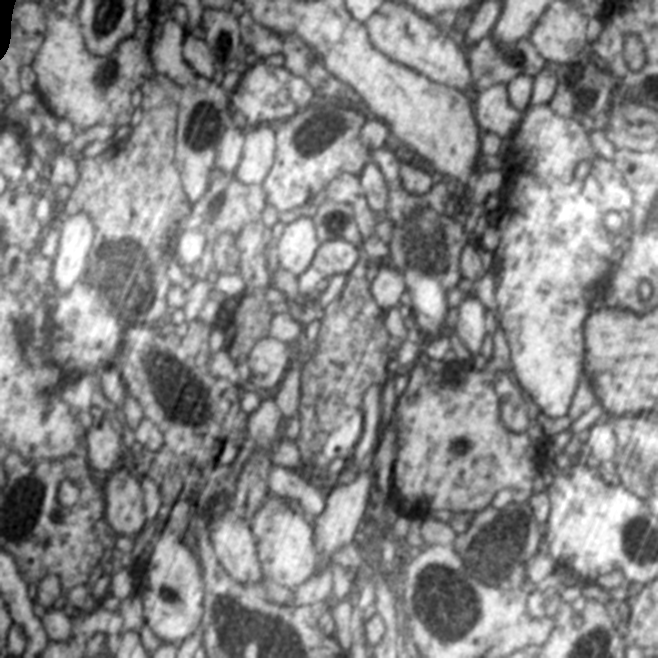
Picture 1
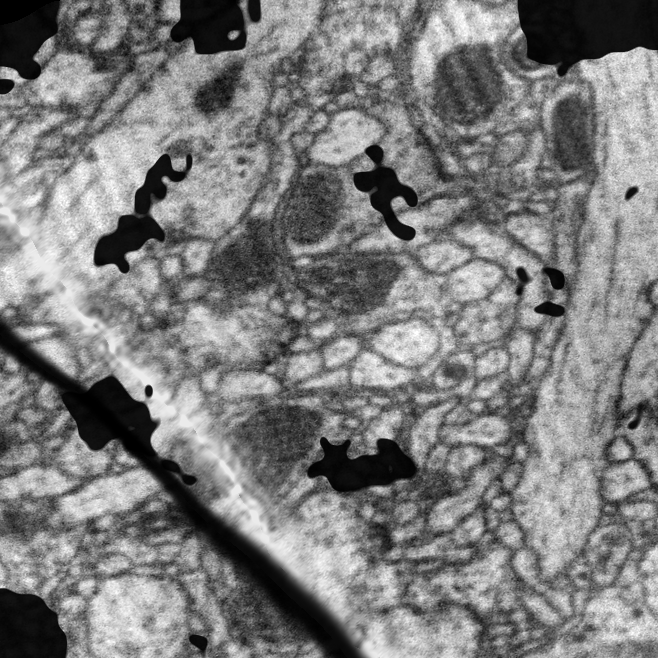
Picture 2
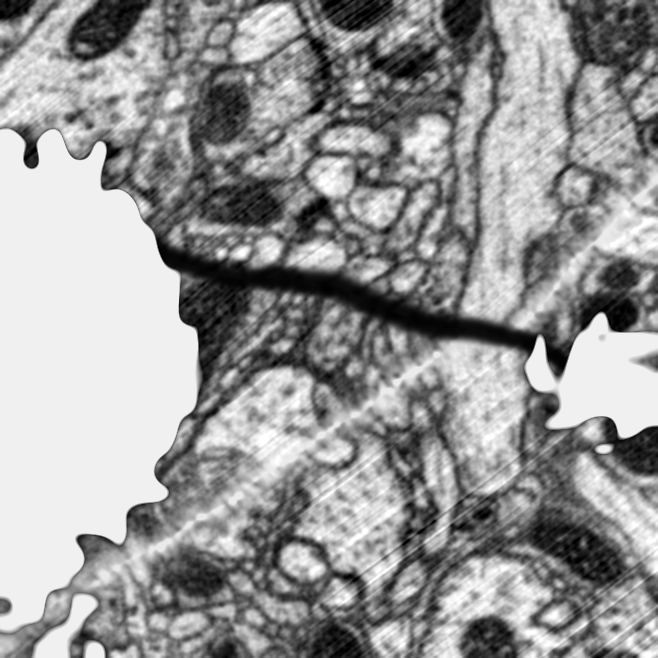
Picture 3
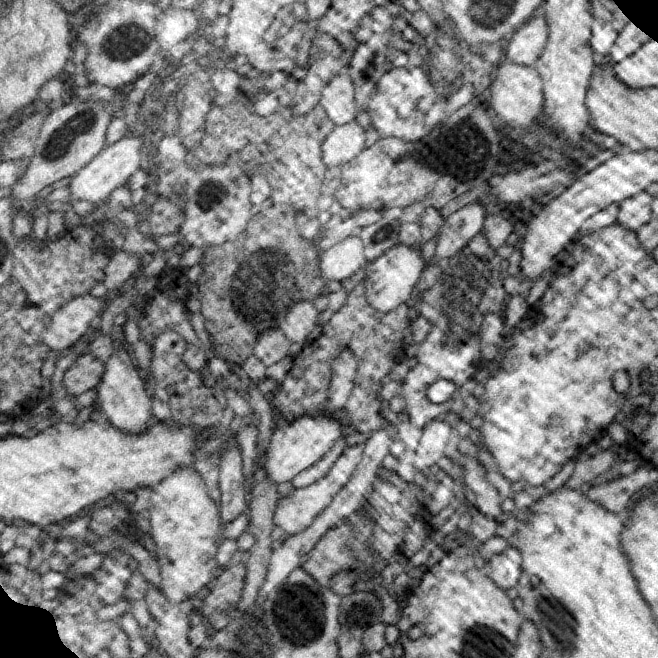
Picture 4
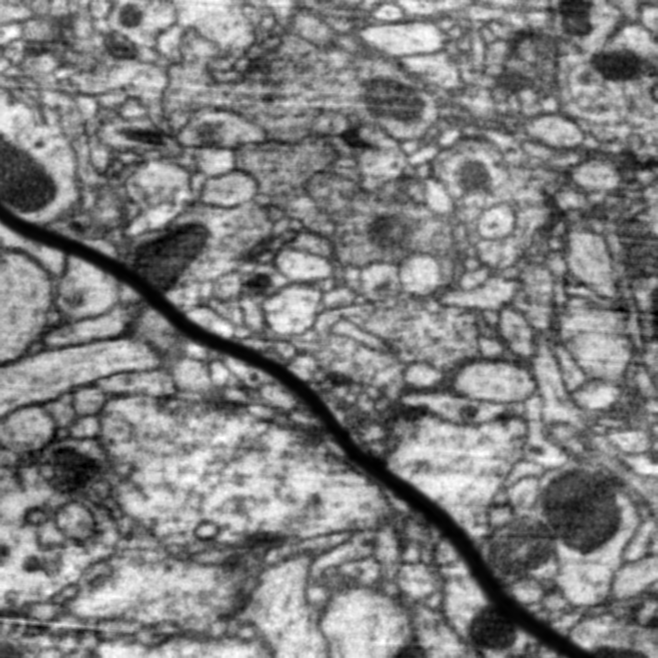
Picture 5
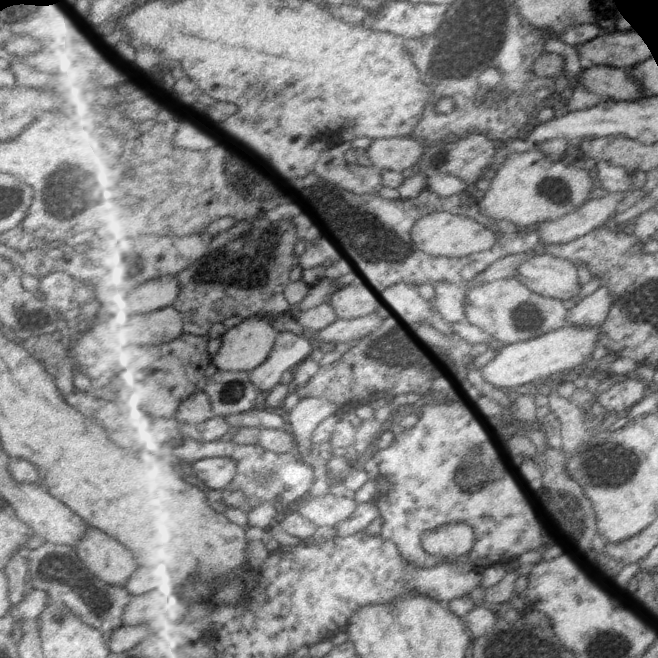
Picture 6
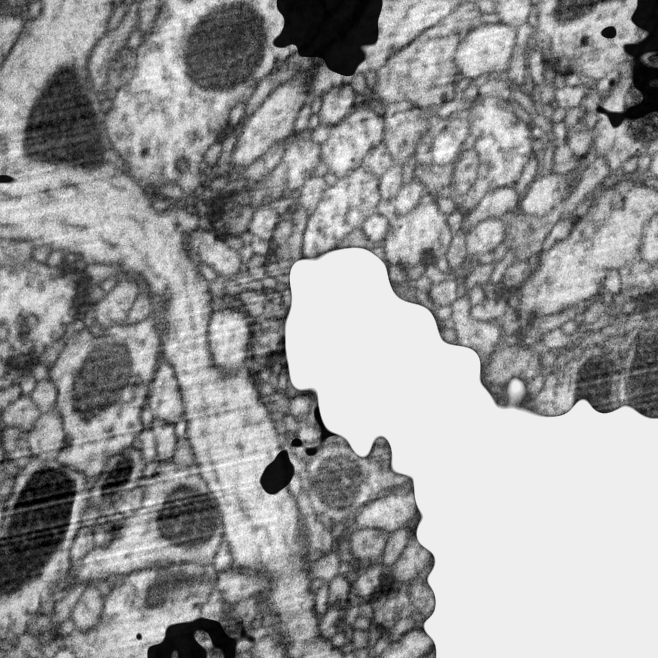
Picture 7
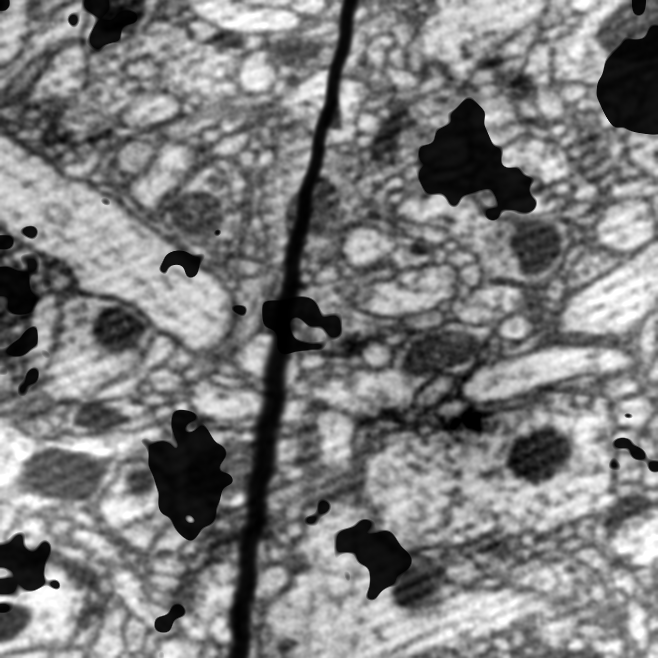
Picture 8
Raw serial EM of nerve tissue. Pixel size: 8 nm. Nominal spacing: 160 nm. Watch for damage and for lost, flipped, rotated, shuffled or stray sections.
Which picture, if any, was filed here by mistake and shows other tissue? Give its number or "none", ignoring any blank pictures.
none

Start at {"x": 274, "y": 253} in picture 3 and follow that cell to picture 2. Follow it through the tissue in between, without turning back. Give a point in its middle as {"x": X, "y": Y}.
{"x": 338, "y": 353}

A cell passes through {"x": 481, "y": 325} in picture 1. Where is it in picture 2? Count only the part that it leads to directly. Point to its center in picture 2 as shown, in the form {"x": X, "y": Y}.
{"x": 448, "y": 511}

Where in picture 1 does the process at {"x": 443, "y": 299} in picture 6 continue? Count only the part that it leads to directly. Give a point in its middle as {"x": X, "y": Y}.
{"x": 284, "y": 484}

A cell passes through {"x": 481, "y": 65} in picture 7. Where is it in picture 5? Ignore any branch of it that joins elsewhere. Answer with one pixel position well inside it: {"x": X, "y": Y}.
{"x": 91, "y": 287}

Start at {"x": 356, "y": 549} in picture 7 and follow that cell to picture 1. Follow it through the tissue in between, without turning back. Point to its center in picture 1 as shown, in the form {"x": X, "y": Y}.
{"x": 124, "y": 511}

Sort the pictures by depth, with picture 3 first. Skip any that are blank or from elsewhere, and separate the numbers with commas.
3, 2, 6, 1, 5, 4, 8, 7

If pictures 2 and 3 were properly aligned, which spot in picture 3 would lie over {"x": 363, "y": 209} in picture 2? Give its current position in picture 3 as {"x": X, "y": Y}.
{"x": 270, "y": 114}

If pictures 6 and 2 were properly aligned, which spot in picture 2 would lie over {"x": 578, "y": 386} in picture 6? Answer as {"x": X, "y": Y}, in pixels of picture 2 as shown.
{"x": 152, "y": 523}

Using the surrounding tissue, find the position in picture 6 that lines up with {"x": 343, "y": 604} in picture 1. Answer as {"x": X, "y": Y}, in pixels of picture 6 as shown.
{"x": 589, "y": 366}

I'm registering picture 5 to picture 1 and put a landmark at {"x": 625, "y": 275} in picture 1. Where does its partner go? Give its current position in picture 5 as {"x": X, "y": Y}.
{"x": 247, "y": 554}

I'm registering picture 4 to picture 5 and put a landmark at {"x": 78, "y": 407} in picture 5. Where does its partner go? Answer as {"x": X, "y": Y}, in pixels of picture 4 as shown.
{"x": 637, "y": 216}

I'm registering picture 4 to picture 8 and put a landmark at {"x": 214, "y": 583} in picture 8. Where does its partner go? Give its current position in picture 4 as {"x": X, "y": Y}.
{"x": 424, "y": 638}

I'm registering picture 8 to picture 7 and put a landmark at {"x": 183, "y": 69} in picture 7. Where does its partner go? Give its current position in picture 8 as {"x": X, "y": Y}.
{"x": 507, "y": 487}

